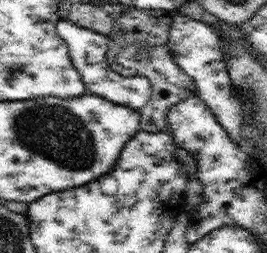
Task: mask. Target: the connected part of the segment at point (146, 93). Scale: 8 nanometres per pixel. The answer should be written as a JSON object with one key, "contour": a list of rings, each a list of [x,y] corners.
{"contour":[[[61,19],[56,24],[56,29],[63,42],[70,48],[71,62],[75,64],[75,69],[81,74],[81,80],[86,86],[87,93],[95,93],[97,96],[111,101],[111,103],[131,108],[137,112],[141,111],[149,103],[151,86],[146,77],[120,76],[106,66],[106,53],[109,41],[111,41],[109,35],[95,32],[90,28],[83,28],[69,19]]]}

